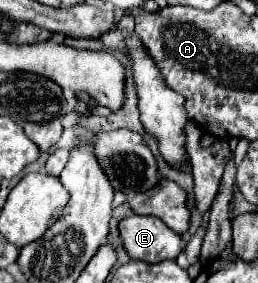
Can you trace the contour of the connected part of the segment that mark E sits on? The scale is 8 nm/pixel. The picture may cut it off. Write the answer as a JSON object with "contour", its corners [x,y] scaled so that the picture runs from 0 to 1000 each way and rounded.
{"contour":[[[488,763],[457,813],[473,869],[512,919],[605,933],[620,919],[682,919],[705,890],[698,834],[597,763]]]}

